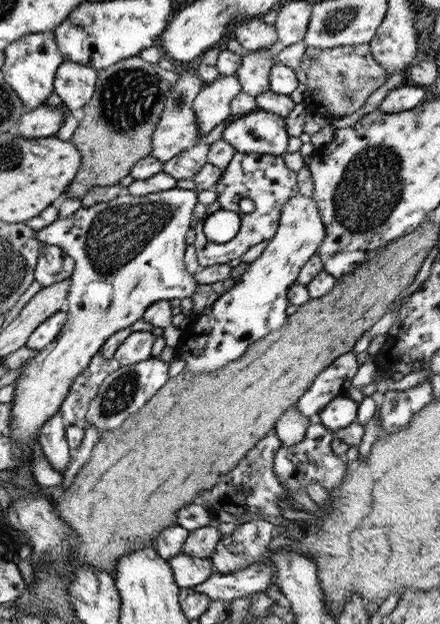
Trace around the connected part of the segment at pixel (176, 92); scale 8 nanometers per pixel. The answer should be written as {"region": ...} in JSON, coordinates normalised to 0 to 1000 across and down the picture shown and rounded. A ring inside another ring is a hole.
{"region":[[[411,117],[402,133],[389,136],[389,146],[370,165],[370,184],[345,216],[343,248],[368,260],[393,255],[405,245],[416,245],[452,231],[455,210],[448,204],[448,188],[439,178],[439,162],[457,147],[461,131],[439,117]]]}

